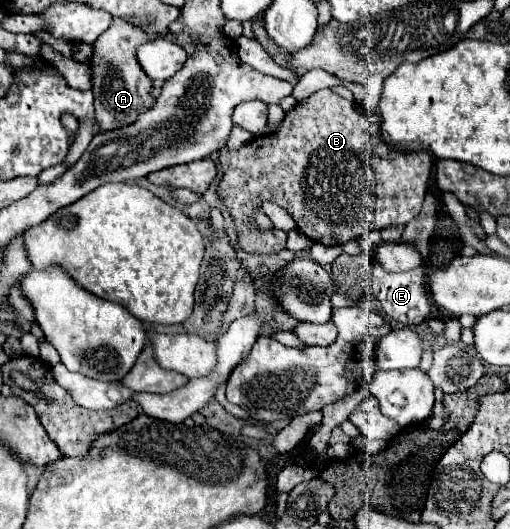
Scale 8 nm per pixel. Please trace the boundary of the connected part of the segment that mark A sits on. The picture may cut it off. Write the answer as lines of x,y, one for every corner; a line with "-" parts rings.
113,18
113,24
93,44
95,54
91,60
91,84
95,94
97,122
105,132
121,128
117,126
119,122
125,124
135,122
137,116
153,104
153,98
149,96
151,78
145,72
141,74
141,66
135,58
135,48
139,44
145,44
147,40
149,38
145,36
145,32
141,32
137,26
121,18

